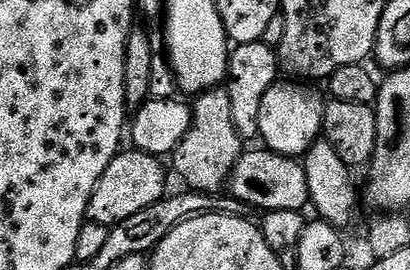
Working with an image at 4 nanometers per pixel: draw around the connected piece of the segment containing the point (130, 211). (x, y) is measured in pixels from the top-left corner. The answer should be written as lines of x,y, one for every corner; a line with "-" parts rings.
120,151
108,163
108,171
100,175
100,183
96,183
96,191
92,191
92,199
88,203
87,218
101,225
116,226
124,219
132,219
139,211
155,205
162,197
167,196
166,169
159,158
137,151

